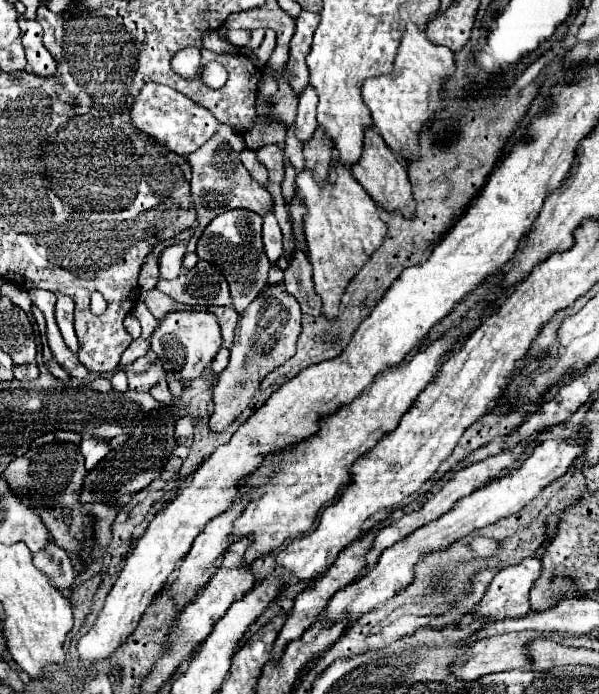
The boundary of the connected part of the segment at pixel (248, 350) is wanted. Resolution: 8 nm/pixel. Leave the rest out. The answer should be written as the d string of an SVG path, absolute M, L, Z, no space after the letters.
M265 283L259 297L241 313L235 327L235 341L231 345L229 365L219 373L217 385L213 389L215 409L211 413L211 431L223 431L227 425L251 403L259 381L295 355L295 341L301 333L301 309L293 295L285 291L283 285Z

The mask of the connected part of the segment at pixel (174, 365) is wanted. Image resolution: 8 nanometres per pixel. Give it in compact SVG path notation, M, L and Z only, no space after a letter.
M171 311L167 313L151 335L151 349L163 361L165 371L175 373L181 381L189 383L203 375L221 347L221 329L215 313L209 311Z

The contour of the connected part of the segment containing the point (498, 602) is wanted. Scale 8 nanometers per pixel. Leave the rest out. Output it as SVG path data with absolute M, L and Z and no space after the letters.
M527 557L517 565L501 569L493 581L489 583L483 599L471 611L473 619L503 619L503 617L521 617L529 613L529 589L541 575L541 561L535 557Z

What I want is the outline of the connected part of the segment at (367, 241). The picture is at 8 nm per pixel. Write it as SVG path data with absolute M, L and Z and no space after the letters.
M331 147L333 165L337 171L337 179L319 183L311 169L301 169L295 177L297 195L301 197L307 213L303 217L303 231L307 243L307 255L313 265L313 283L315 291L323 299L323 315L333 319L339 311L341 293L349 285L349 281L357 275L365 259L381 245L387 225L381 221L377 213L375 201L367 195L361 183L351 175L349 167L339 161L339 151Z

